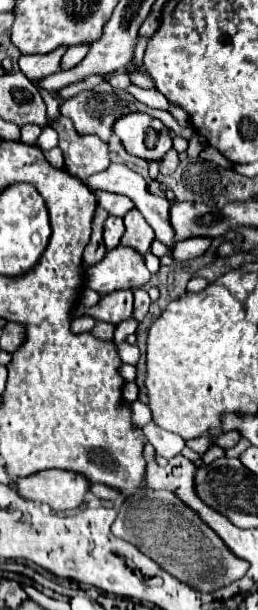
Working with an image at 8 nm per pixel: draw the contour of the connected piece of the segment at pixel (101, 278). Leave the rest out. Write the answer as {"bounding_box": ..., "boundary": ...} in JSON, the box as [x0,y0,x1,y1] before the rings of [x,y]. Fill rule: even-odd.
{"bounding_box":[86,245,150,295],"boundary":[[[124,245],[110,249],[100,263],[86,269],[86,285],[100,295],[118,289],[140,289],[150,281],[150,277],[144,257]]]}

